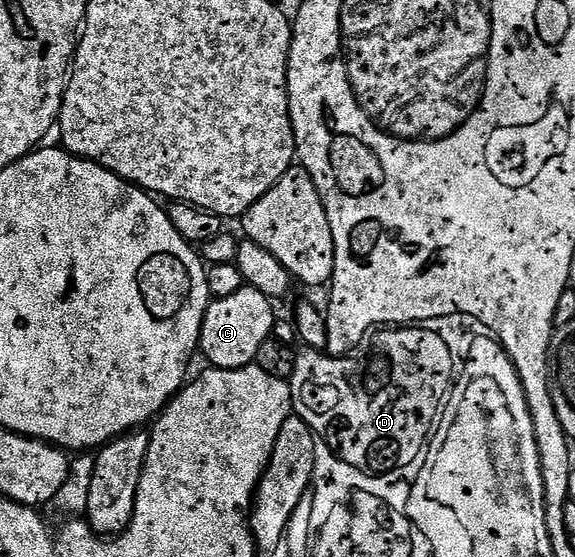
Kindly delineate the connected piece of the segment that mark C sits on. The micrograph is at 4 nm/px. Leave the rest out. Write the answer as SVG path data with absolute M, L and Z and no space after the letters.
M248 287L235 291L235 295L227 295L227 299L210 300L201 328L200 356L205 356L214 369L242 369L254 364L259 355L259 347L263 347L263 343L273 335L273 305L274 302L267 295L263 295L263 291Z

